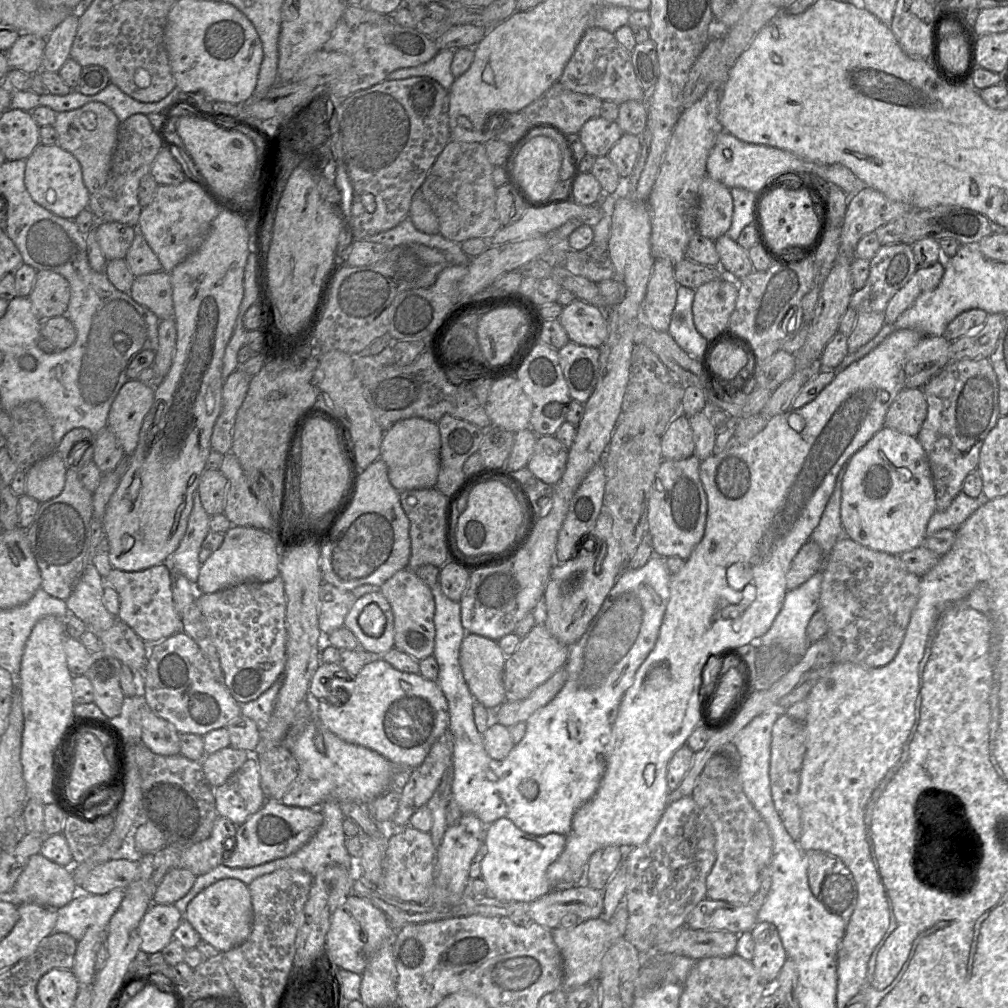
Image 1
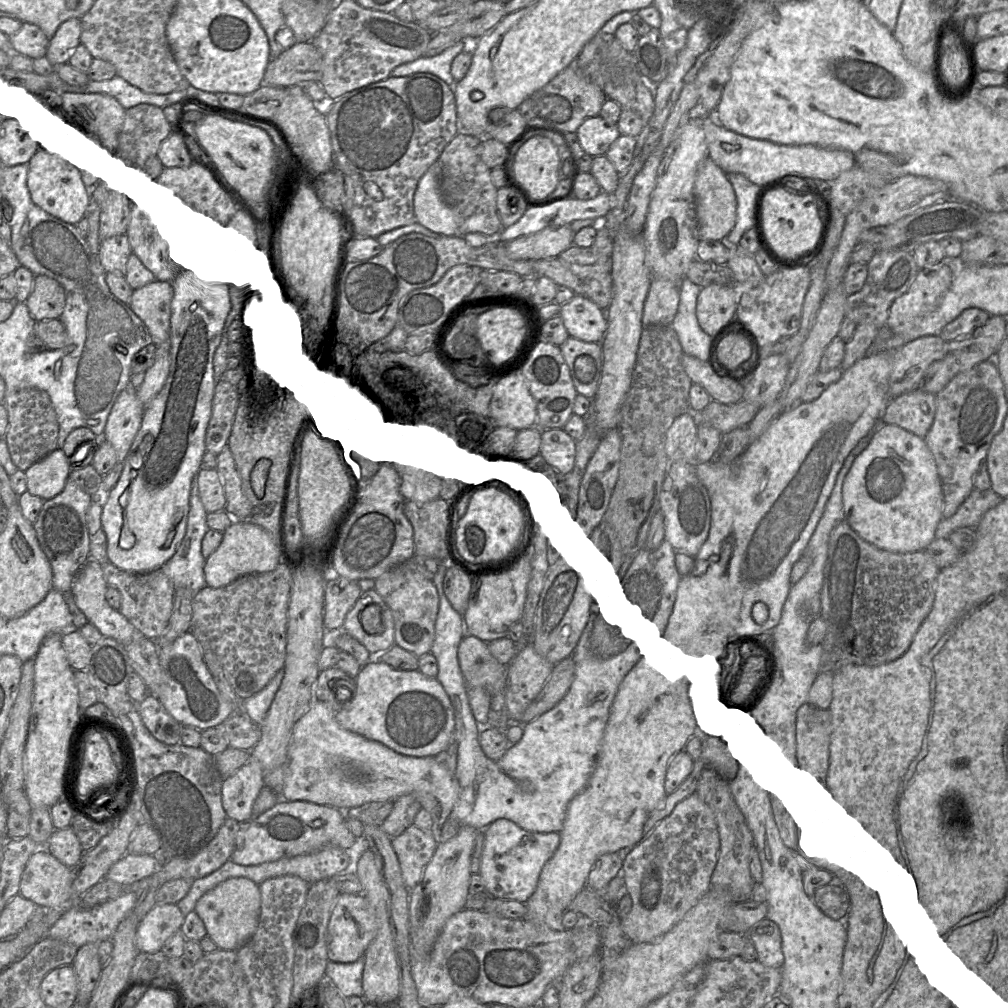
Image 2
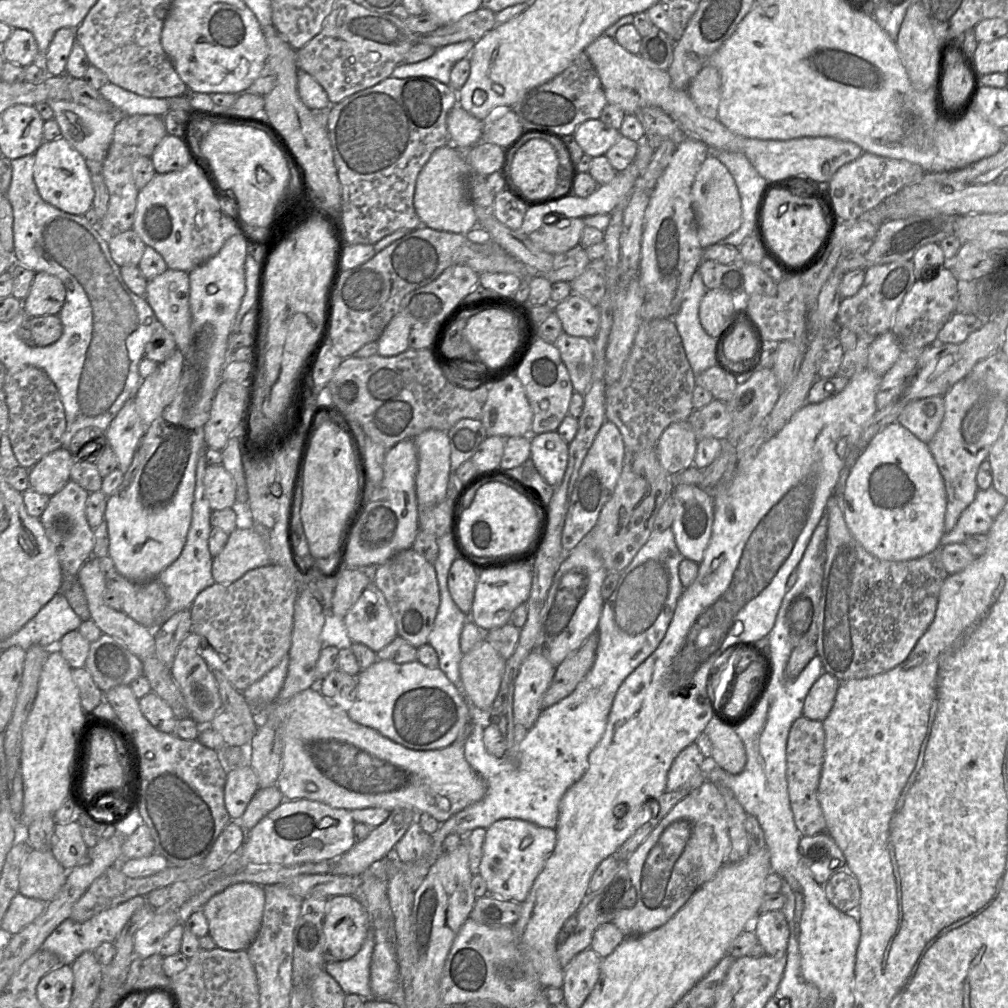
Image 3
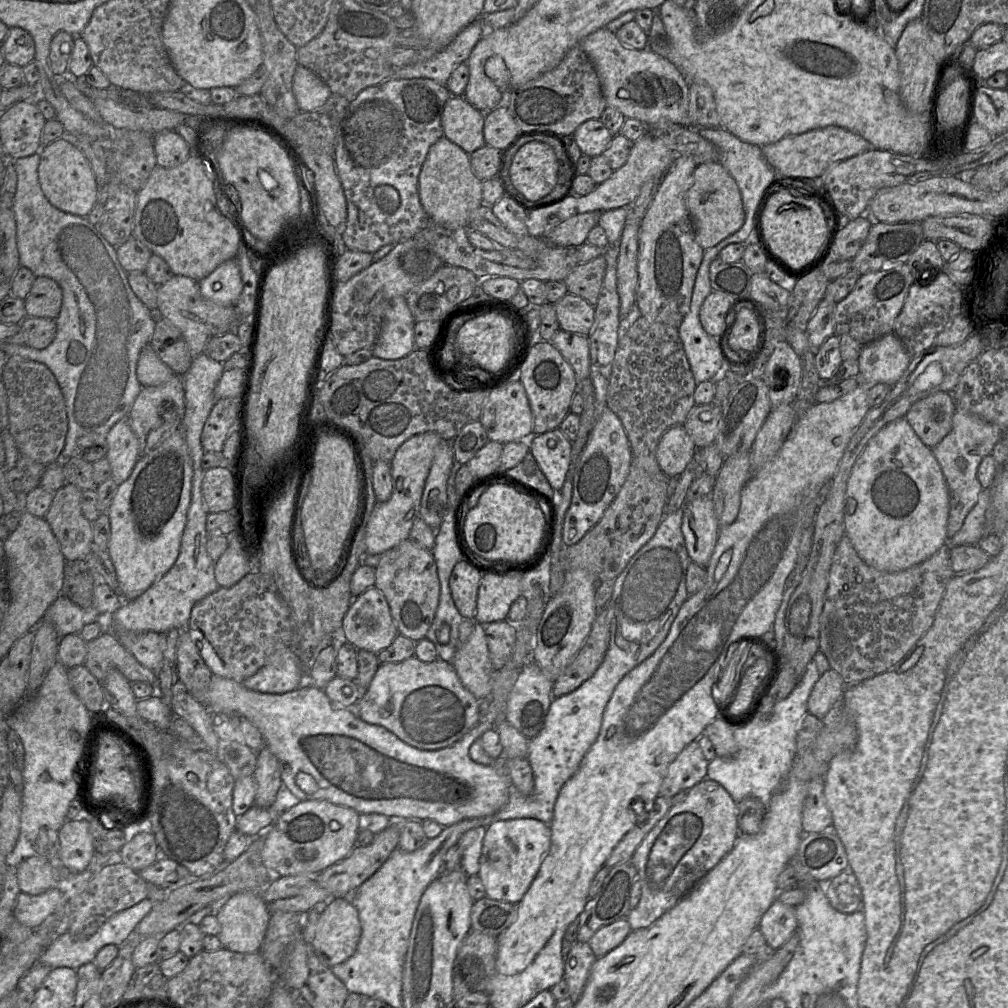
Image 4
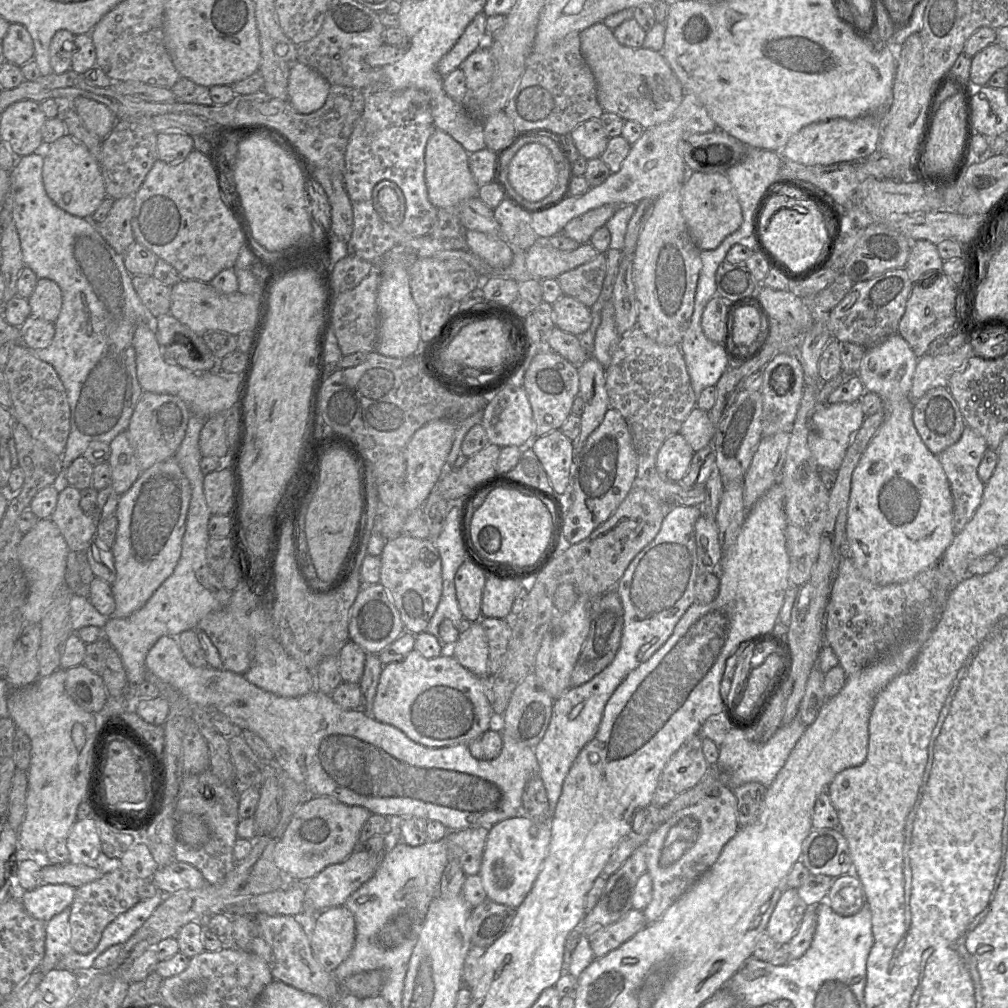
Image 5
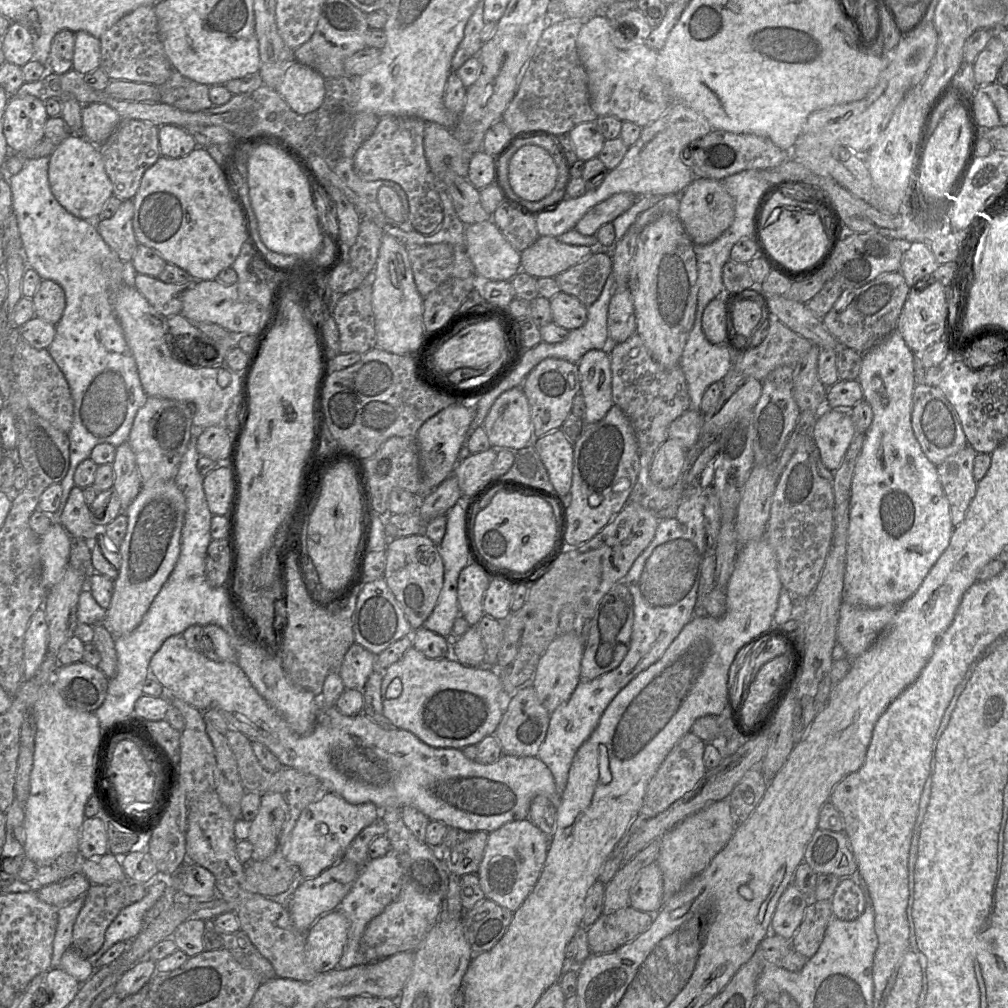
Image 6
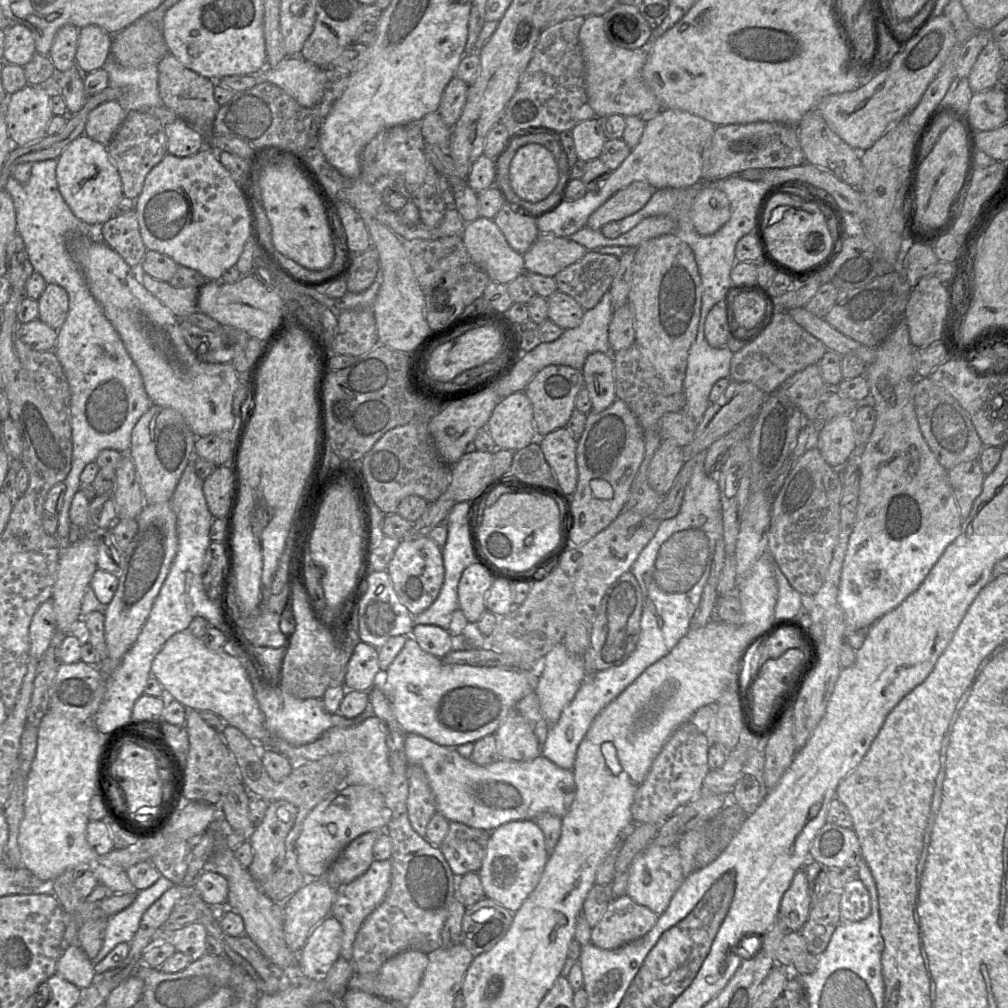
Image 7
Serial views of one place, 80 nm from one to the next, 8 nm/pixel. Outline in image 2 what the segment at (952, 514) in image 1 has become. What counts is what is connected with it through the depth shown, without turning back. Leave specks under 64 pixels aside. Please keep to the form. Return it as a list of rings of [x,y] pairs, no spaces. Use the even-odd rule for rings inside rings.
[[[991,488],[984,491],[974,489],[953,516],[939,522],[934,539],[947,539],[959,528],[975,529],[984,514],[997,506],[1002,499]]]

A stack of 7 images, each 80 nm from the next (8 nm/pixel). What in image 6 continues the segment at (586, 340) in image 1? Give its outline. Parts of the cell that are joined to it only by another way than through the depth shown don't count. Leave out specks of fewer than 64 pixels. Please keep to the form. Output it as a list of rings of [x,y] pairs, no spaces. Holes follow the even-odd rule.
[[[559,292],[550,299],[552,321],[566,330],[581,327],[587,319],[587,306],[576,297]]]

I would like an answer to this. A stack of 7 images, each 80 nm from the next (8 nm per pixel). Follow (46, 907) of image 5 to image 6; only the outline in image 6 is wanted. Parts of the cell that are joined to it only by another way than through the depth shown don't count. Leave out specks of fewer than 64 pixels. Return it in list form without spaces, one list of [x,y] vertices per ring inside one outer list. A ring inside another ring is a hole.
[[[81,873],[73,874],[59,882],[37,887],[38,898],[56,908],[60,908],[86,894],[91,883]]]

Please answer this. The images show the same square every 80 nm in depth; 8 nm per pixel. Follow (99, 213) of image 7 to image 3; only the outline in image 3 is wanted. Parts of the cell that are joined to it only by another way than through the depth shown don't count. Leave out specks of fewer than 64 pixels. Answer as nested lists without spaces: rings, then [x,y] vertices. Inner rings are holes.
[[[62,136],[52,141],[44,140],[34,155],[34,180],[41,197],[64,212],[73,215],[84,215],[92,207],[95,194],[85,158]]]

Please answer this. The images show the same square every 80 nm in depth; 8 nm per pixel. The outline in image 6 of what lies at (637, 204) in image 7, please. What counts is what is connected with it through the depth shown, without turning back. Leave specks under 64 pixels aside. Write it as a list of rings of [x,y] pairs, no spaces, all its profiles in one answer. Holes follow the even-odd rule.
[[[618,193],[591,208],[576,224],[580,234],[594,236],[599,228],[612,223],[615,218],[630,209],[638,196],[632,193]]]

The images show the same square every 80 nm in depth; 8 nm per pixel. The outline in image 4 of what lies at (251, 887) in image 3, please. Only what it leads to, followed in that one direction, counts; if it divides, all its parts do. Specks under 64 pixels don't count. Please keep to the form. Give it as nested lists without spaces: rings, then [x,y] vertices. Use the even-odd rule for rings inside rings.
[[[257,892],[231,895],[216,912],[222,947],[238,953],[259,952],[269,916],[269,909]]]

